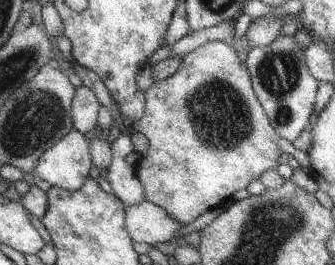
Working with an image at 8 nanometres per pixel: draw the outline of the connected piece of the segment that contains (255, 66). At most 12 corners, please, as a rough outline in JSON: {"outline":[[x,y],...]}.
{"outline":[[293,35],[246,63],[273,129],[293,143],[316,116],[319,80]]}

